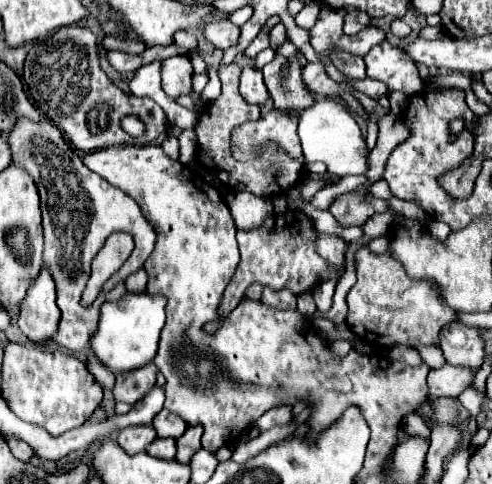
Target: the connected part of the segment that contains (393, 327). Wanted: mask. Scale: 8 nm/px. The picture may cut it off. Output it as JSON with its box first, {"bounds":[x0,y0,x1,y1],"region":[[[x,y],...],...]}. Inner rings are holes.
{"bounds":[347,247,455,347],"region":[[[367,247],[355,253],[357,283],[347,293],[347,319],[349,329],[367,343],[393,347],[393,345],[439,345],[439,331],[445,323],[455,319],[455,311],[439,297],[439,287],[431,279],[413,279],[393,255],[377,255]]]}

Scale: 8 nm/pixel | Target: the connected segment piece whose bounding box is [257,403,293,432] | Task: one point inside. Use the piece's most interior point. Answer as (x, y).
(281, 414)

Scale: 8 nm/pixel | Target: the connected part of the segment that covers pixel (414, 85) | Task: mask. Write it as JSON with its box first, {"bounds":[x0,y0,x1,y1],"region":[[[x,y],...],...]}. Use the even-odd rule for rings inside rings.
{"bounds":[363,41,425,95],"region":[[[387,41],[375,45],[363,59],[367,63],[367,77],[383,81],[389,91],[417,95],[425,89],[417,63]]]}

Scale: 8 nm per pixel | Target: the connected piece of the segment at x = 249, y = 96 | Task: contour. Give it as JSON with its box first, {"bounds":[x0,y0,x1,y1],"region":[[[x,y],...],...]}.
{"bounds":[239,67,269,105],"region":[[[243,67],[241,73],[241,87],[239,87],[241,95],[245,97],[247,103],[255,103],[255,105],[263,105],[269,99],[267,87],[263,83],[263,73],[255,67]]]}

